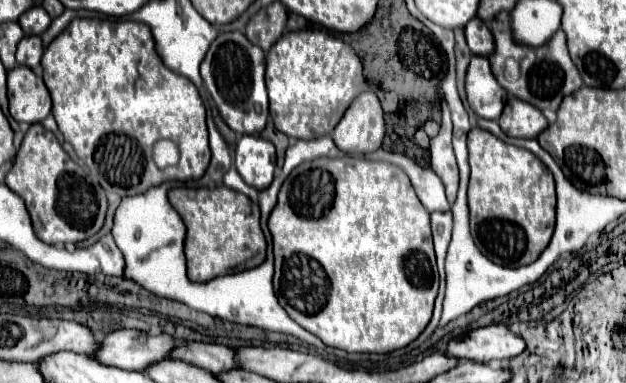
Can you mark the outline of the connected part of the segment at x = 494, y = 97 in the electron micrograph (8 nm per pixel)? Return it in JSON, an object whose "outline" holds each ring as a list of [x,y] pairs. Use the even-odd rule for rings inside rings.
{"outline":[[[473,55],[469,69],[467,69],[467,101],[469,107],[485,119],[499,119],[507,93],[497,83],[497,79],[491,73],[491,65],[487,57]]]}

